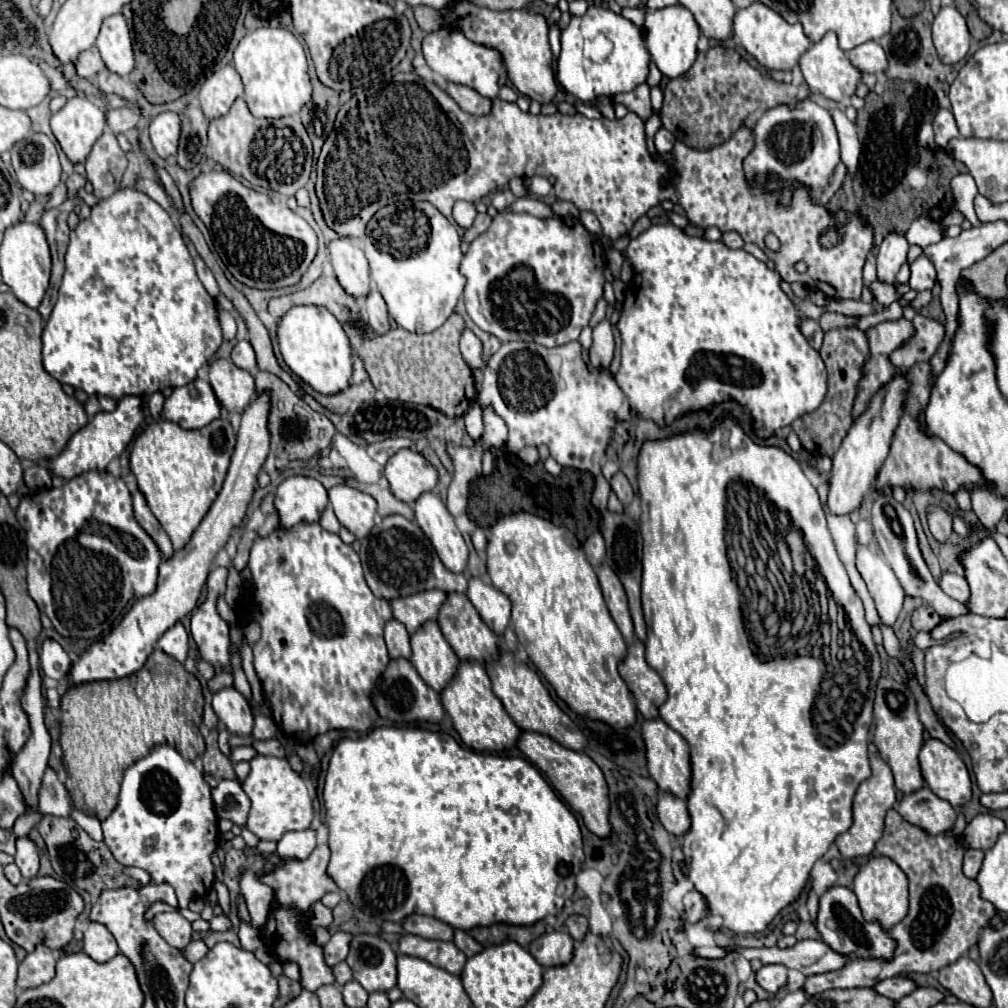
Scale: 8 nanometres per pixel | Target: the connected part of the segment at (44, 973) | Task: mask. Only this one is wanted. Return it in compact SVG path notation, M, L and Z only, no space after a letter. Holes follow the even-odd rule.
M39 945L33 953L29 953L19 965L17 985L27 989L27 987L37 987L37 985L51 981L56 973L55 966L58 952ZM47 961L51 961L49 969L47 969Z

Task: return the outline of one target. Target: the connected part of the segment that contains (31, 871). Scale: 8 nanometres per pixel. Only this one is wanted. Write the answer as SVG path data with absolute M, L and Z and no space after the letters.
M19 837L15 841L17 845L17 853L15 853L15 865L21 869L23 877L31 879L37 875L39 871L39 853L37 853L37 845L29 839L29 837Z

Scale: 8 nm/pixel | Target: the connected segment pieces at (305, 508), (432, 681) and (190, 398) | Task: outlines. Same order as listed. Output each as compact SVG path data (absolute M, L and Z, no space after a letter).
M289 477L275 493L275 509L279 513L279 527L291 529L299 523L319 521L327 507L327 489L311 477Z
M427 621L415 635L411 635L411 663L423 681L435 691L443 691L457 673L461 659L455 655L435 621Z
M195 379L189 385L175 387L165 399L163 417L183 429L201 429L221 415L221 405L207 381Z

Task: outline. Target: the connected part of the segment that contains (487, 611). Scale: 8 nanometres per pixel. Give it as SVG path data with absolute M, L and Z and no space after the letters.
M479 577L469 579L469 601L481 615L481 619L497 633L503 635L509 619L511 619L511 601L493 585L483 583Z

